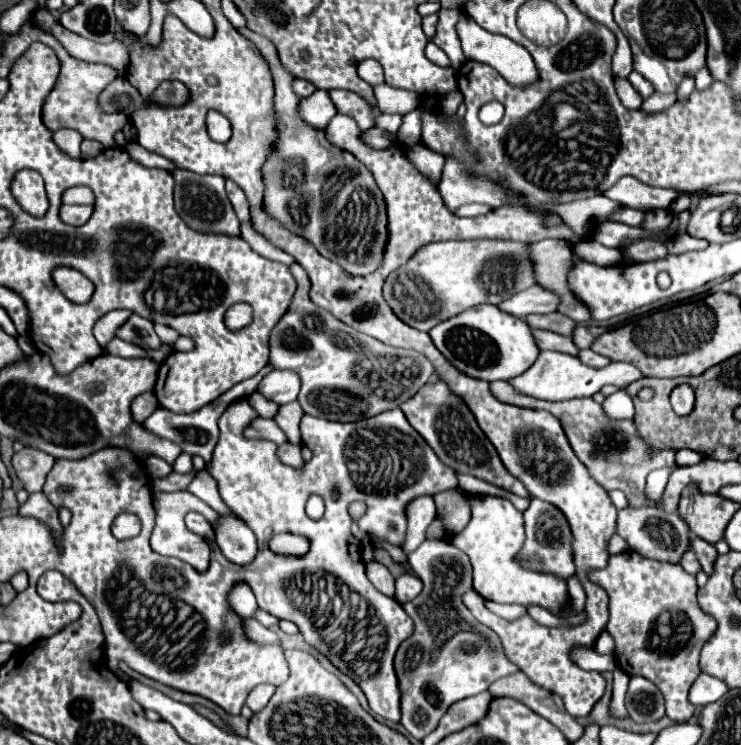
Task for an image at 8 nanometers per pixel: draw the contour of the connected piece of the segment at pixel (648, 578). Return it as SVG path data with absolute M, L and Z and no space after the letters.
M624 551L612 555L608 567L590 573L590 579L602 585L610 597L610 621L606 631L616 641L616 665L628 675L640 675L652 681L666 701L666 715L684 723L694 715L688 703L688 689L700 675L700 649L716 631L716 619L702 611L696 599L696 577L680 565L654 561Z

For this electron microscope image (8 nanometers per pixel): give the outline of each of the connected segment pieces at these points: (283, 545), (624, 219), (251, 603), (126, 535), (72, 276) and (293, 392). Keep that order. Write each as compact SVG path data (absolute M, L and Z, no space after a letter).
M290 533L276 535L270 541L270 549L274 553L286 553L286 555L298 557L298 555L304 555L308 551L308 539L300 537L300 535L290 535Z
M620 209L620 213L616 217L610 217L614 221L620 221L620 223L626 223L626 225L634 225L634 227L640 227L644 223L644 211L638 211L638 209Z
M244 583L236 585L236 587L230 591L228 601L230 601L230 607L232 607L240 617L252 617L254 611L258 609L256 599L254 599L254 593L252 593L250 587L244 585Z
M122 513L114 520L111 531L118 540L126 540L140 533L141 524L136 515Z
M56 267L52 273L56 287L74 303L83 304L90 300L94 293L92 281L76 269L70 267Z
M270 371L258 385L258 393L262 393L268 401L276 405L286 405L298 399L300 391L300 377L292 371Z

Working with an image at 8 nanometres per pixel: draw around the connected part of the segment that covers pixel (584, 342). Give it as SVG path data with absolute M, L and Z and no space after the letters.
M576 325L574 333L572 333L572 341L574 341L574 345L576 345L578 349L588 349L588 347L592 345L592 341L594 341L600 333L604 333L604 331L606 331L604 327L594 327L594 325L590 325L590 327L586 327L586 325Z

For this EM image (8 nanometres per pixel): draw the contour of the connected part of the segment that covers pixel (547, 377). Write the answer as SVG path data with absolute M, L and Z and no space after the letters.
M542 351L528 371L510 379L508 383L516 391L530 395L530 397L536 397L536 399L566 401L566 399L578 399L578 397L592 397L604 385L616 385L618 389L624 389L628 383L636 381L640 377L642 377L640 369L636 369L634 365L628 365L628 363L610 363L602 369L594 369L594 367L586 367L584 363L580 363L572 355L558 353L558 351Z

